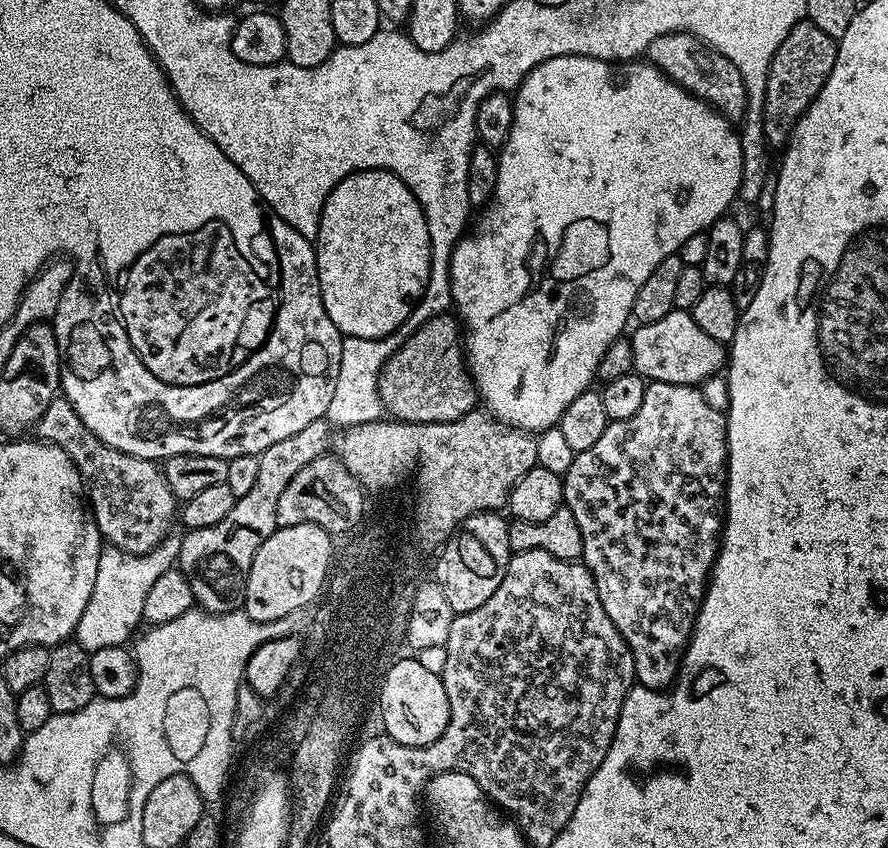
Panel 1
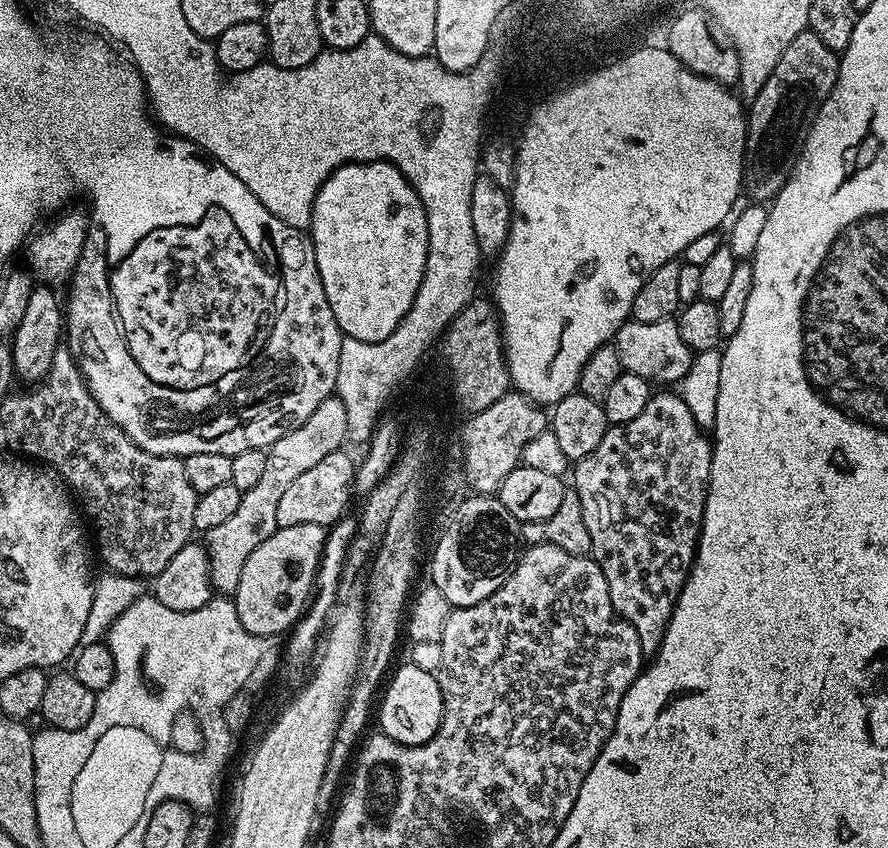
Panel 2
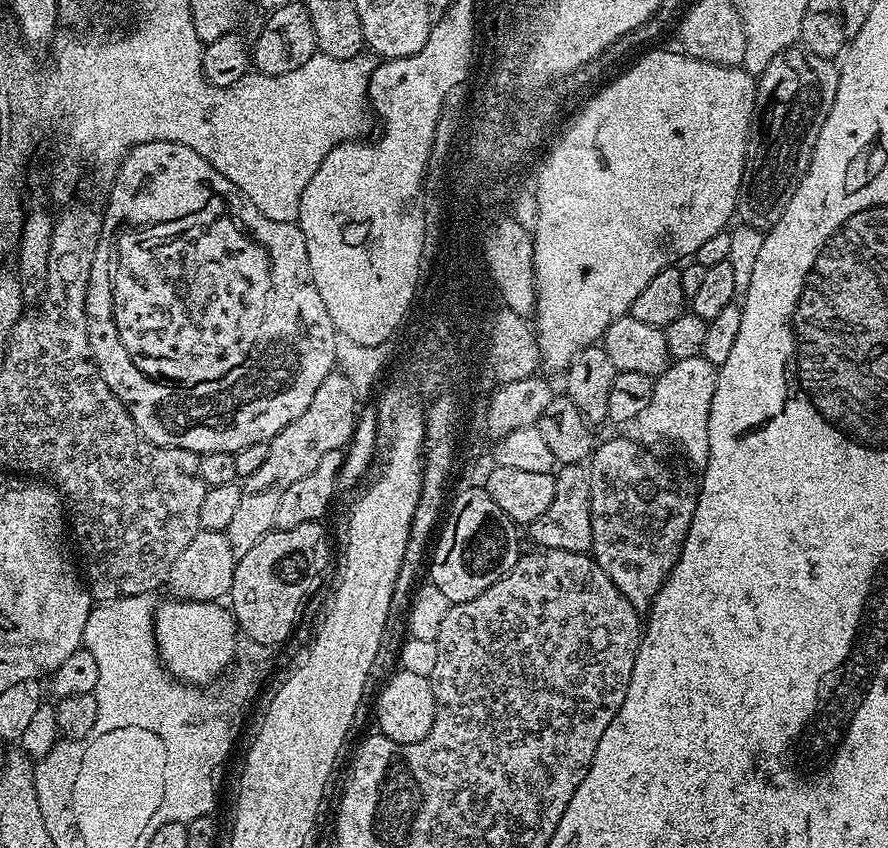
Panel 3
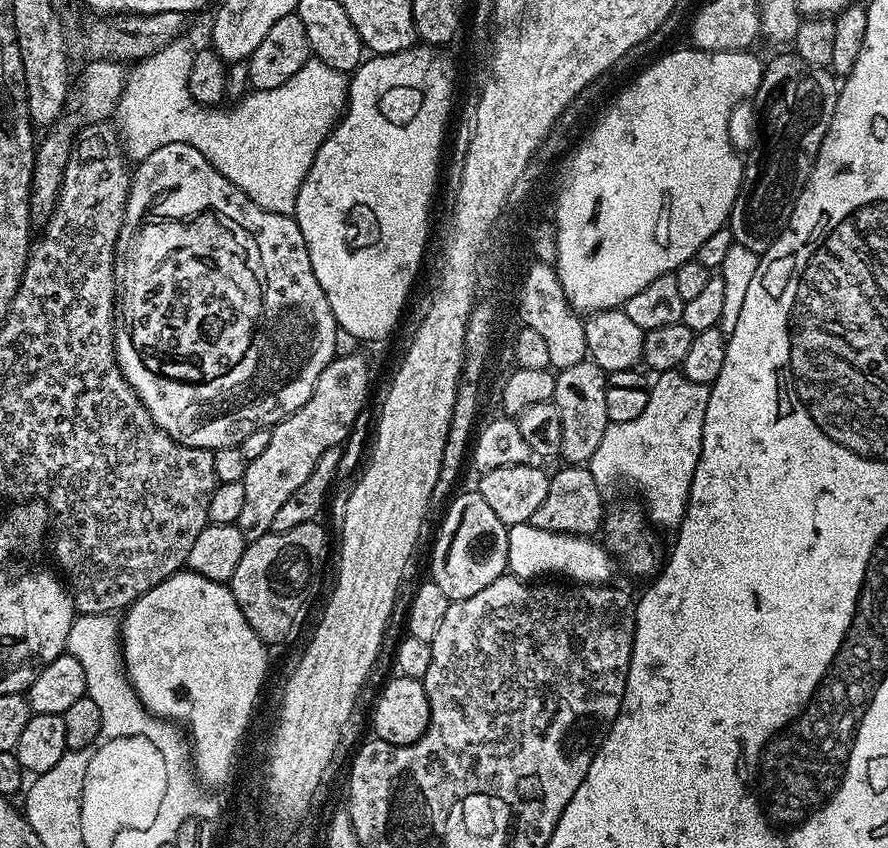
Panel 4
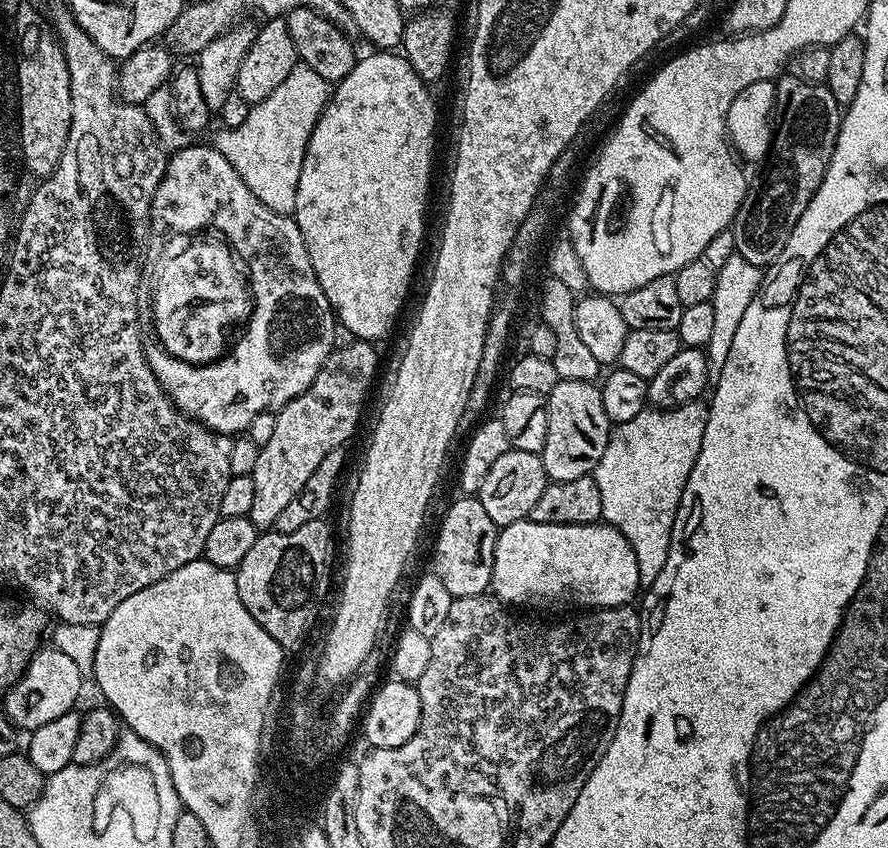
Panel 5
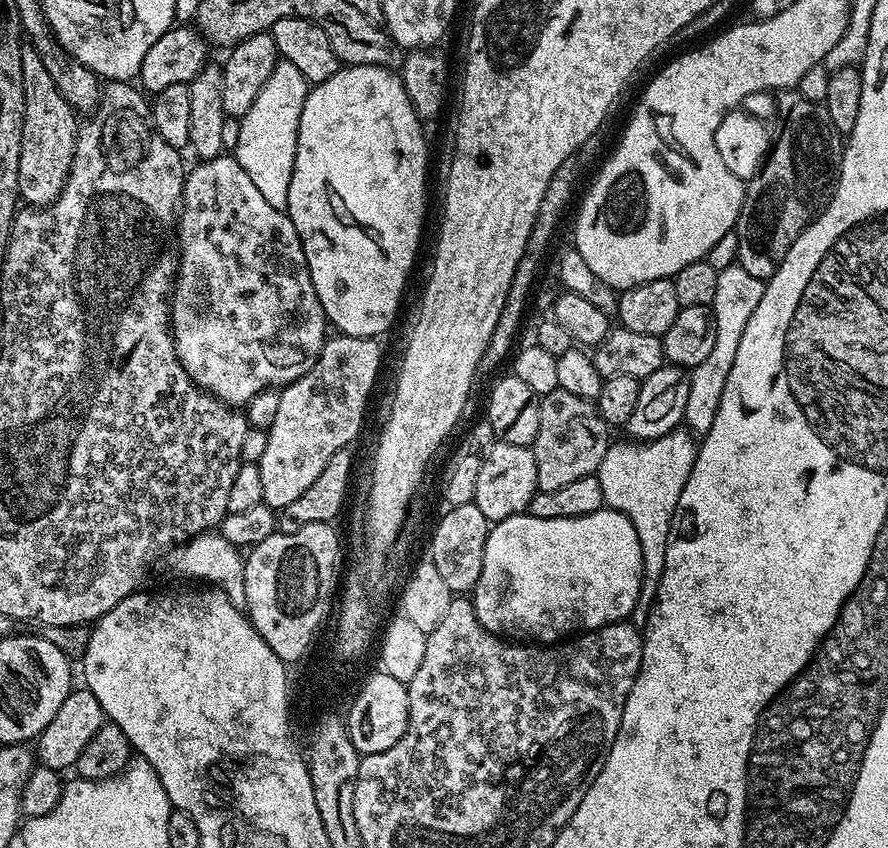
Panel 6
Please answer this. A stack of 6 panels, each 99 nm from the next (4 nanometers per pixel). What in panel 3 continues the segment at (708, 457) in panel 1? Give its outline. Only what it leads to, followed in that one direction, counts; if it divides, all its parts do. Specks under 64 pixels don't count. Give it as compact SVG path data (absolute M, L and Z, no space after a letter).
M627 435L603 444L593 451L587 465L592 499L590 555L637 610L648 610L678 562L696 497L676 488L671 474Z

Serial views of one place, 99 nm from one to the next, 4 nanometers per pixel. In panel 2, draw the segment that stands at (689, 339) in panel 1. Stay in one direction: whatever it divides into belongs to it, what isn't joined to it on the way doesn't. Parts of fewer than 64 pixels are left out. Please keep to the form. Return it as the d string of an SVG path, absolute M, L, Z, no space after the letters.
M629 318L616 331L614 343L618 350L621 369L630 374L638 374L638 378L646 378L656 386L679 385L680 380L690 370L694 357L692 348L686 346L675 319L638 322Z

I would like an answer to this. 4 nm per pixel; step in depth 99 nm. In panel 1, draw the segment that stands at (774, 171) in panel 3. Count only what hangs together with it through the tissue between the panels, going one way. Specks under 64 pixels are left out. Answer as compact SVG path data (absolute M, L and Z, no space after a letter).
M807 18L796 24L786 38L782 38L782 46L778 46L770 62L764 99L764 139L773 149L780 150L787 145L798 118L802 118L810 102L814 102L822 90L826 78L830 78L830 70L834 70L836 61L836 46L833 36Z

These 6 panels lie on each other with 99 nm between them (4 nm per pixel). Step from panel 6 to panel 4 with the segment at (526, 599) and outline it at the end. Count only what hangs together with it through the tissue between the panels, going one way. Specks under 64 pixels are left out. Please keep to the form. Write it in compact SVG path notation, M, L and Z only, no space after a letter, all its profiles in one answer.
M532 523L513 524L508 529L508 572L525 582L539 581L539 576L565 576L572 584L607 585L614 569L614 557L599 539L592 536L571 536L565 532L538 530Z

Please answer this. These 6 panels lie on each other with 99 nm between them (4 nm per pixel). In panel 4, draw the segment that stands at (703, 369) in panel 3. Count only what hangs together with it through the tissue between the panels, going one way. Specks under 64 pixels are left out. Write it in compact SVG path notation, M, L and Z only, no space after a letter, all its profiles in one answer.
M677 369L659 373L652 383L650 399L642 414L627 422L609 421L601 443L588 463L593 483L602 490L608 490L608 487L618 482L630 484L644 496L642 504L653 525L660 528L679 527L687 508L689 486L693 482L694 470L701 456L702 428L705 426L709 390L709 385L694 382Z

